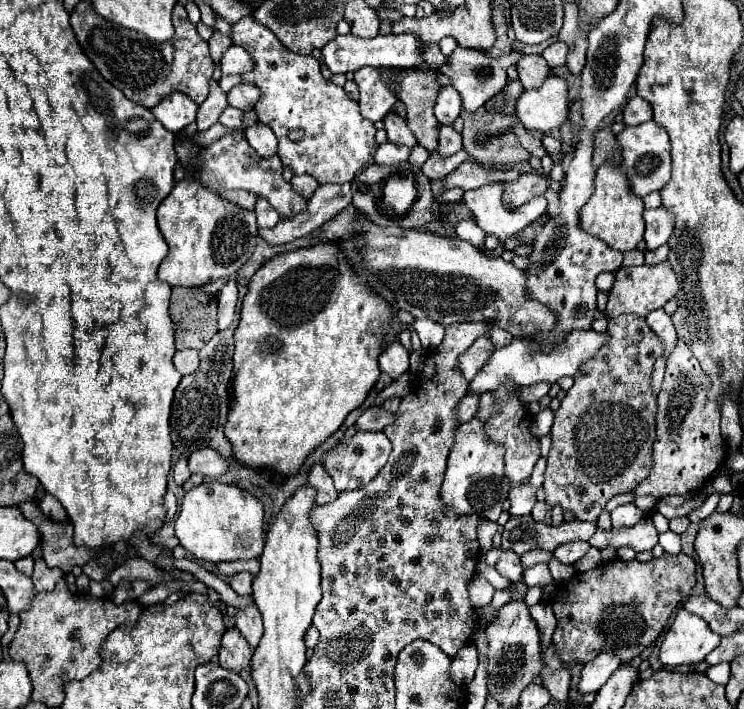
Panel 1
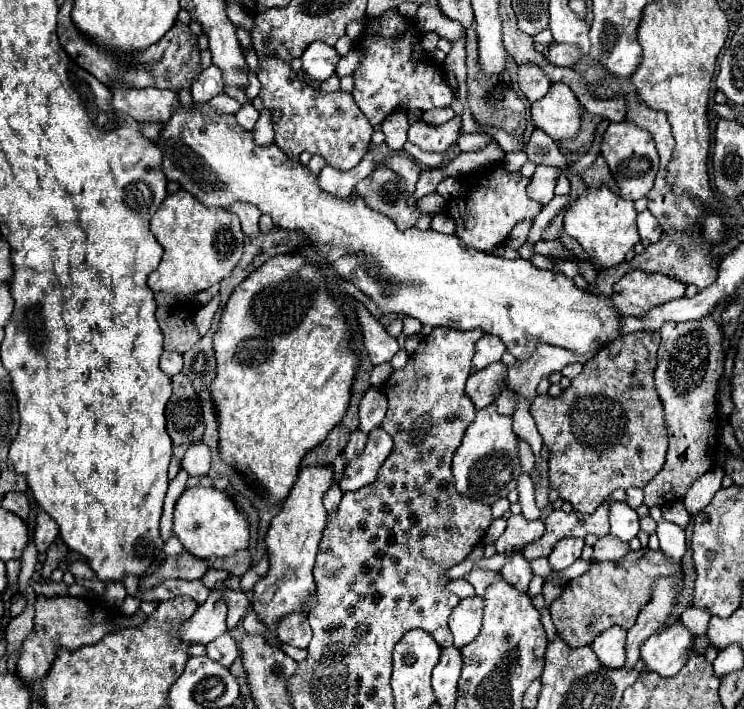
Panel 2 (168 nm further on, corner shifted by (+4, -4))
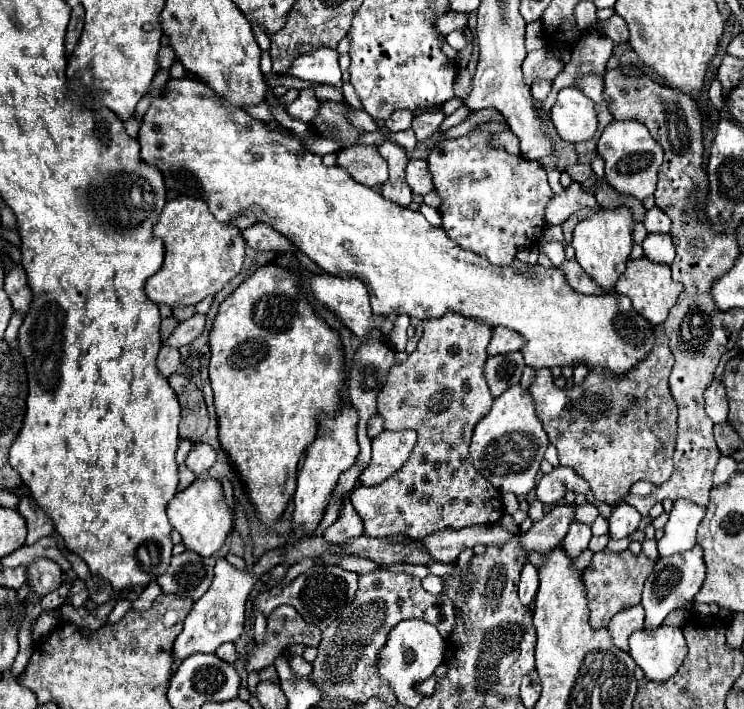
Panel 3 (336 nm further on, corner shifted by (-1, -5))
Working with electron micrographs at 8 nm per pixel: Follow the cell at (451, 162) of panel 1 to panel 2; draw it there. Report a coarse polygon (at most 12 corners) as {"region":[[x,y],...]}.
{"region":[[465,134],[457,138],[463,152],[477,152],[491,144],[487,134]]}

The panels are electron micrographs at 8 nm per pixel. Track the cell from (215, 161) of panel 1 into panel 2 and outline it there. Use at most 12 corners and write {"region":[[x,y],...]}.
{"region":[[209,102],[175,108],[163,174],[303,232],[383,314],[479,328],[517,360],[617,338],[611,298],[361,196]]}

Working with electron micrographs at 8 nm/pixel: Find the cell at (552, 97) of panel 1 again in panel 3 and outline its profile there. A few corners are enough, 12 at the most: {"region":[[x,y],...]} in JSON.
{"region":[[578,87],[558,93],[550,121],[568,143],[594,137],[594,103]]}

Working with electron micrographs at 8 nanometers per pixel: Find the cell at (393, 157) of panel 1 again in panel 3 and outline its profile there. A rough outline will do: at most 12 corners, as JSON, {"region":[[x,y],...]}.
{"region":[[412,159],[406,167],[406,183],[412,193],[432,191],[428,163]]}

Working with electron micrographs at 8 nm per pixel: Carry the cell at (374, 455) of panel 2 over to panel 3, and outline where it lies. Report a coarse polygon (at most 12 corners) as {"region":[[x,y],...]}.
{"region":[[414,431],[372,439],[372,461],[360,475],[374,487],[394,475],[416,443]]}

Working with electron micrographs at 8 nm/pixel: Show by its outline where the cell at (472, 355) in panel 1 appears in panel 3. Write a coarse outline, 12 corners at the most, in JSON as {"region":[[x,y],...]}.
{"region":[[496,327],[488,355],[518,351],[522,337],[516,331]]}

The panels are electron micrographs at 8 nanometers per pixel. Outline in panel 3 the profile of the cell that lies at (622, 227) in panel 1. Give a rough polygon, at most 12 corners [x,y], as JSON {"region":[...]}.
{"region":[[596,211],[572,233],[576,261],[606,291],[626,271],[636,221]]}

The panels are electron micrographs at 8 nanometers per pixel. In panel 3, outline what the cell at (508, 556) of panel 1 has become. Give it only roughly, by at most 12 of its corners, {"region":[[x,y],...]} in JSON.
{"region":[[526,563],[520,573],[520,601],[530,605],[538,591],[538,569]]}

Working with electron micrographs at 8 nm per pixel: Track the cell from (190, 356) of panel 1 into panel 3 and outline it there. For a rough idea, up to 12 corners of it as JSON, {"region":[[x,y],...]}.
{"region":[[164,345],[158,353],[158,369],[164,377],[178,369],[180,351]]}

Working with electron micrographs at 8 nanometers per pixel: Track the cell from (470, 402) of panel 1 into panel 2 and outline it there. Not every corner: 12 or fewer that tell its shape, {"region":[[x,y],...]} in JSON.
{"region":[[503,362],[473,372],[467,394],[477,410],[489,406],[505,386]]}

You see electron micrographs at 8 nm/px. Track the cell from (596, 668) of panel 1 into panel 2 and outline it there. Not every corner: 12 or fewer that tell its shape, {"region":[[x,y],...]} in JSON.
{"region":[[611,626],[593,640],[607,668],[625,664],[625,628]]}

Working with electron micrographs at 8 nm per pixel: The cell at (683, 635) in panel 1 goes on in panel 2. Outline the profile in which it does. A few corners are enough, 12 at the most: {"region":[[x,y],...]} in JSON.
{"region":[[681,622],[649,636],[639,654],[649,670],[675,676],[695,636]]}

